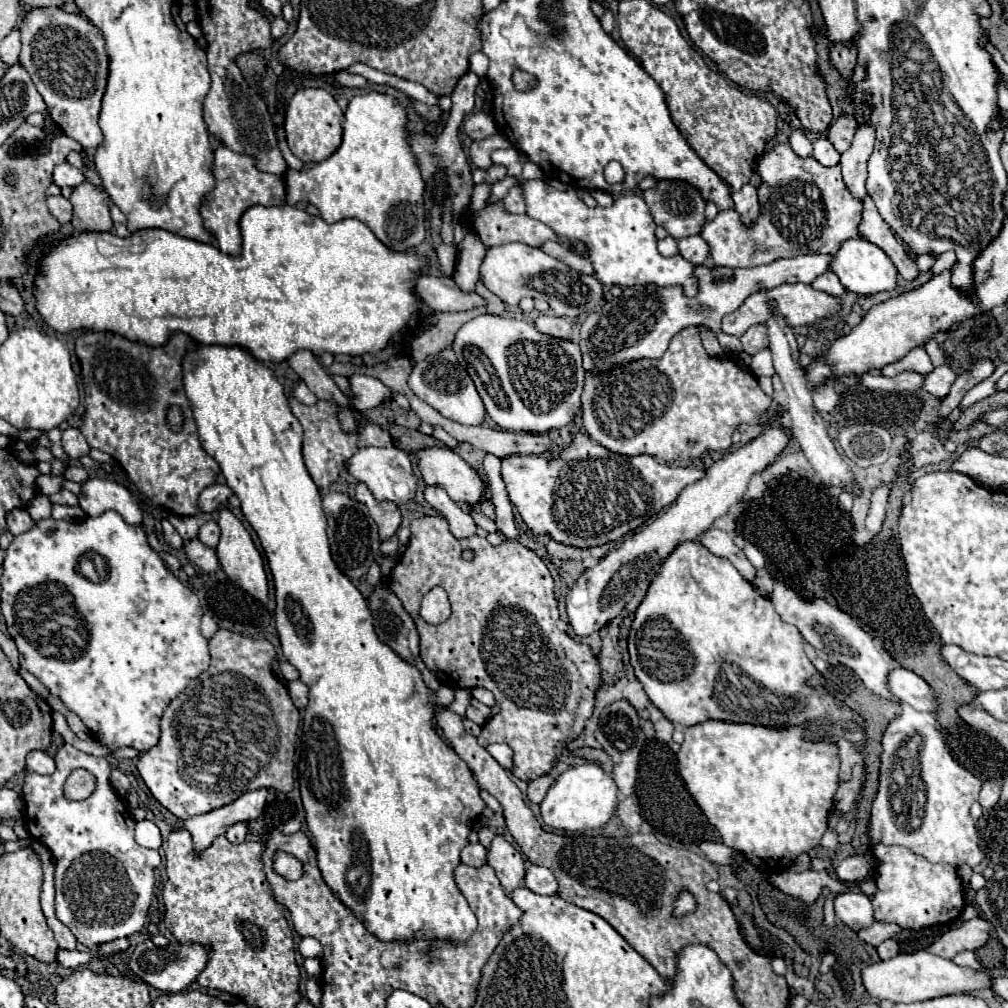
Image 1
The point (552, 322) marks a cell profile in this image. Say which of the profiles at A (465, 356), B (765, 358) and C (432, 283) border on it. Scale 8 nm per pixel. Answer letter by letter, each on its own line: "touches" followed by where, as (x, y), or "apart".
A: touches (551, 336)
B: apart
C: apart

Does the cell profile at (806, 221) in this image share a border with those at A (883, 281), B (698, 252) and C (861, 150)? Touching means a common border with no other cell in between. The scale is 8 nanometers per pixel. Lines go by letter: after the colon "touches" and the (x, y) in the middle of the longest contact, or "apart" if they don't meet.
A: touches (843, 241)
B: touches (708, 246)
C: touches (847, 185)

